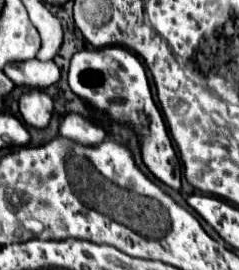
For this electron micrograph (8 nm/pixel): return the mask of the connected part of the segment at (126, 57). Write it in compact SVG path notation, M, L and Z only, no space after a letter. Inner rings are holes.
M121 46L77 52L69 68L69 88L73 90L75 96L89 102L89 106L103 112L109 120L115 120L117 124L133 126L141 138L141 158L143 164L149 168L149 172L170 188L175 190L181 188L181 160L167 134L163 116L153 102L145 68L133 52ZM113 64L117 64L115 70Z

